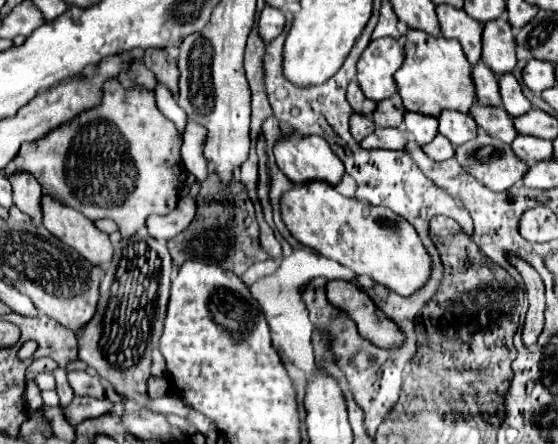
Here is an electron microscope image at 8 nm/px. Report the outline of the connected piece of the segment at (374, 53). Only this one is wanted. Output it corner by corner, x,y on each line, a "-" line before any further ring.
395,38
371,40
357,62
357,82
363,94
381,102
397,92
393,74
403,64
403,44

